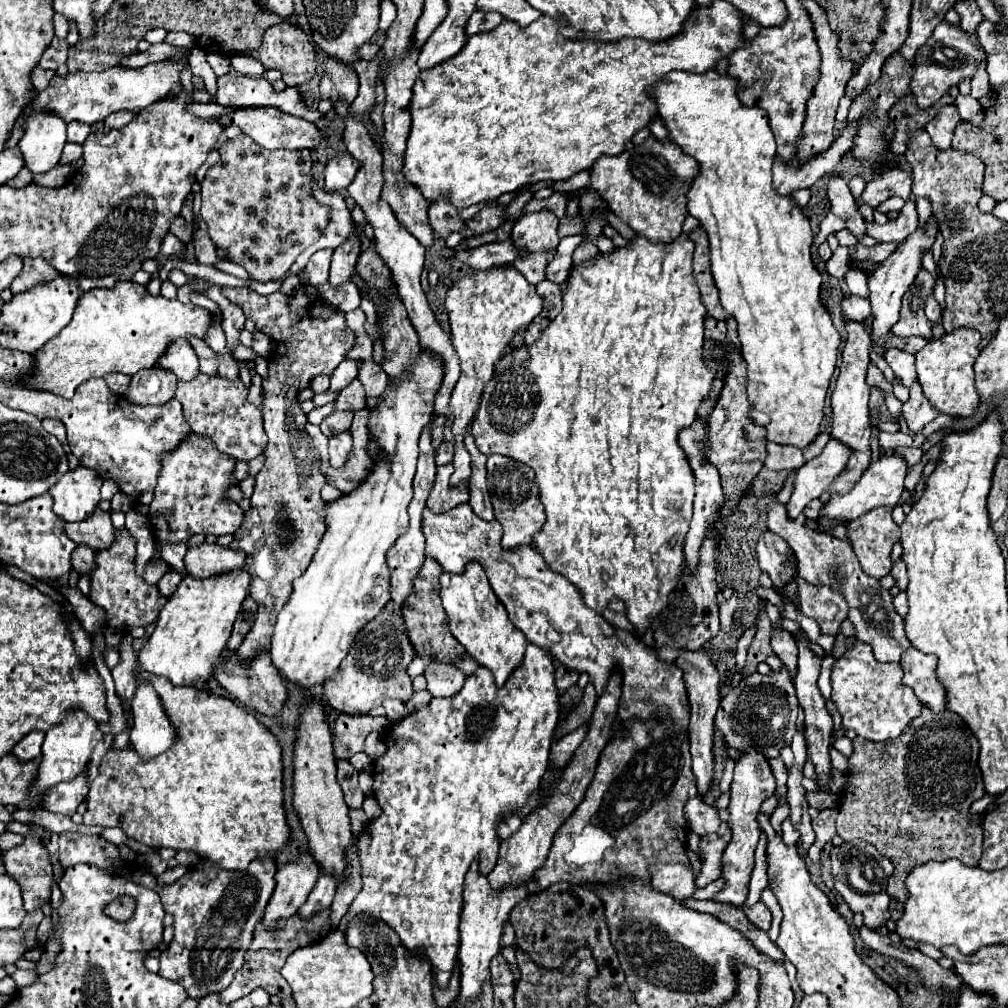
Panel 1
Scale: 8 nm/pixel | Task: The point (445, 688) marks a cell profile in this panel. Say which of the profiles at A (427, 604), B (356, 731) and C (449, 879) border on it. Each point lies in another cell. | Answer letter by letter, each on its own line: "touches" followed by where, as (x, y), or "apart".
A: touches (442, 661)
B: apart
C: touches (452, 694)

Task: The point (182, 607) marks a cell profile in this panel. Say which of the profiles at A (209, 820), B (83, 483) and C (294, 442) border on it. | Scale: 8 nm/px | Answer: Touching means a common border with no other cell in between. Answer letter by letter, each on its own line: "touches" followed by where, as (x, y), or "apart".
A: touches (169, 681)
B: apart
C: touches (250, 580)

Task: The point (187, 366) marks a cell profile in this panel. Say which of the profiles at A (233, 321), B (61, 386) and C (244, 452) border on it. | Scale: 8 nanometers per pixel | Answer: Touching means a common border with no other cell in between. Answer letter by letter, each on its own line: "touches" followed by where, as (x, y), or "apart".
A: apart
B: touches (167, 349)
C: touches (189, 380)

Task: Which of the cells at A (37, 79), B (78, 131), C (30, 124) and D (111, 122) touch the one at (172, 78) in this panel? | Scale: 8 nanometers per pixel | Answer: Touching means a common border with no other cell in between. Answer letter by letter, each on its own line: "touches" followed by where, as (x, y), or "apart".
A: touches (48, 84)
B: touches (79, 120)
C: touches (50, 109)
D: touches (119, 110)

